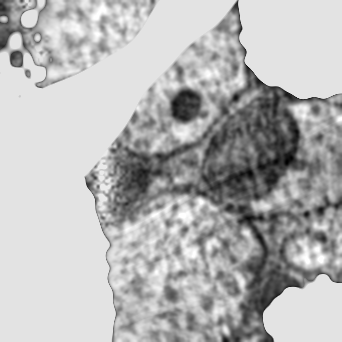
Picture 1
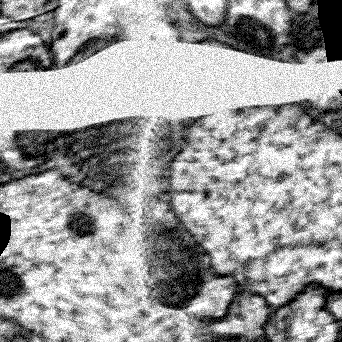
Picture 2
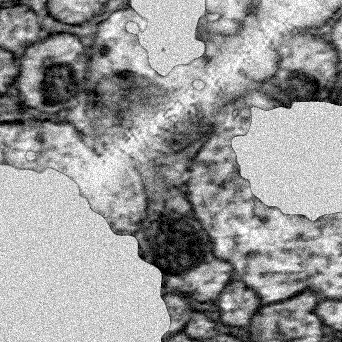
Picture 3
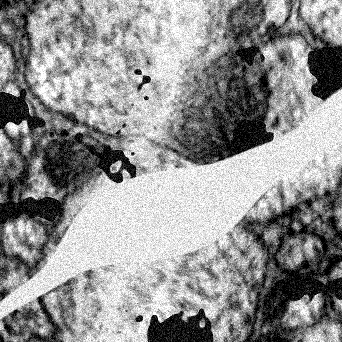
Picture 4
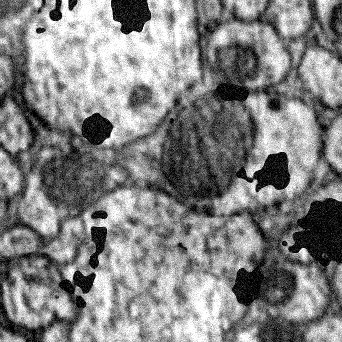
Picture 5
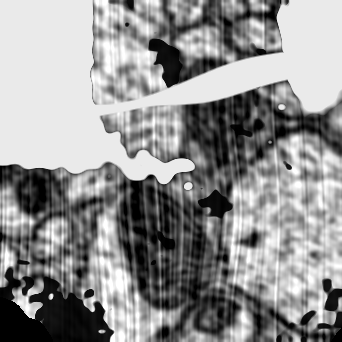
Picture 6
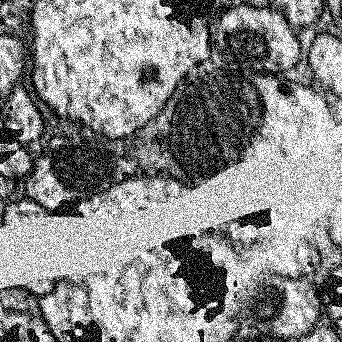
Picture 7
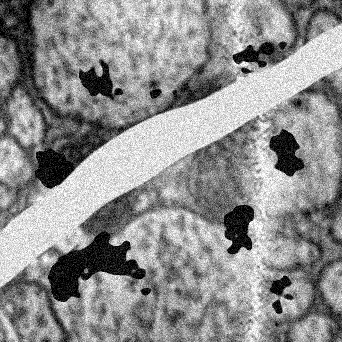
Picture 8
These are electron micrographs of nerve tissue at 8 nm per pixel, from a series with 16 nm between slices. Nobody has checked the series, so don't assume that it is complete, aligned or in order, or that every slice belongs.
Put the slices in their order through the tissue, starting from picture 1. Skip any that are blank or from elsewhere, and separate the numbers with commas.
1, 2, 5, 7, 6, 3, 8, 4

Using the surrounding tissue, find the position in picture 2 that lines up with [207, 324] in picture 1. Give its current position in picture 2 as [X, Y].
[303, 142]

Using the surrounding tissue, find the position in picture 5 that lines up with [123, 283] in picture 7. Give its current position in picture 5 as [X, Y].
[143, 242]

